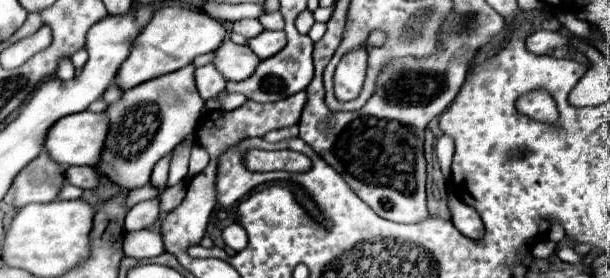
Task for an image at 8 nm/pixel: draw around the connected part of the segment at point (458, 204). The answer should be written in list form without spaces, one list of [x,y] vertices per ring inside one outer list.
[[[451,188],[447,190],[447,198],[449,198],[449,214],[451,214],[453,226],[467,238],[477,240],[477,236],[483,236],[485,228],[483,228],[479,212],[473,206],[457,200]]]

